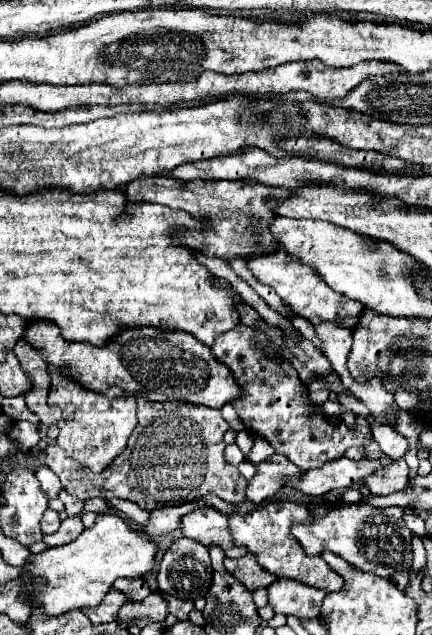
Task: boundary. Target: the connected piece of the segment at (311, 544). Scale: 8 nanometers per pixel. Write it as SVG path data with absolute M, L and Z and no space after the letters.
M337 501L325 515L311 515L305 523L293 523L291 533L297 537L307 555L321 555L329 549L335 555L349 561L353 567L375 573L389 579L397 571L411 571L411 537L413 533L405 525L403 507L371 507L369 503L345 503Z

